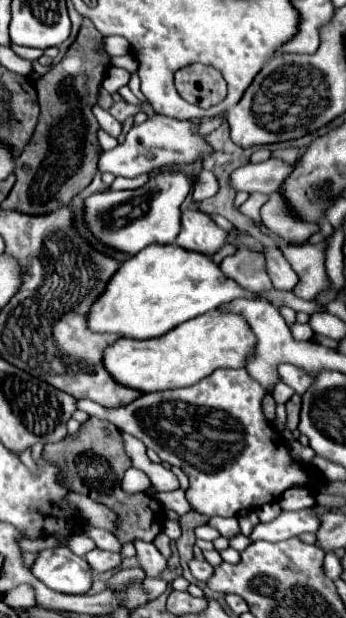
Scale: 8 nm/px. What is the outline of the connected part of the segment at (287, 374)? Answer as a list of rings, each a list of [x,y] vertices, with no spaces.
[[[289,363],[279,365],[279,367],[277,367],[277,373],[279,373],[281,381],[287,383],[289,387],[293,387],[299,395],[303,395],[303,391],[307,391],[309,383],[313,381],[313,377],[311,377],[307,371],[303,371],[303,369],[297,367],[297,365],[289,365]]]

